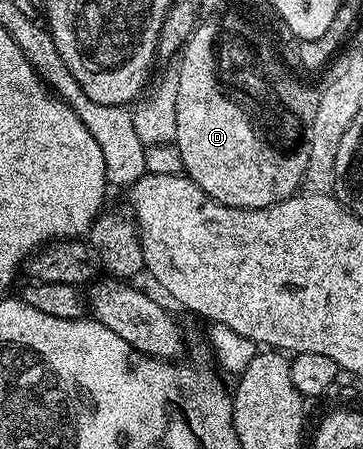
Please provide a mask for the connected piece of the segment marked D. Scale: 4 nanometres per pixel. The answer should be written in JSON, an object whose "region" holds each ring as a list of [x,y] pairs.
{"region":[[[206,21],[199,22],[190,40],[182,46],[176,63],[179,91],[173,142],[179,149],[182,171],[220,204],[246,210],[270,207],[297,194],[305,184],[308,153],[282,159],[250,136],[246,119],[214,88],[214,71],[210,71],[210,43],[214,34],[215,24],[213,27]]]}

